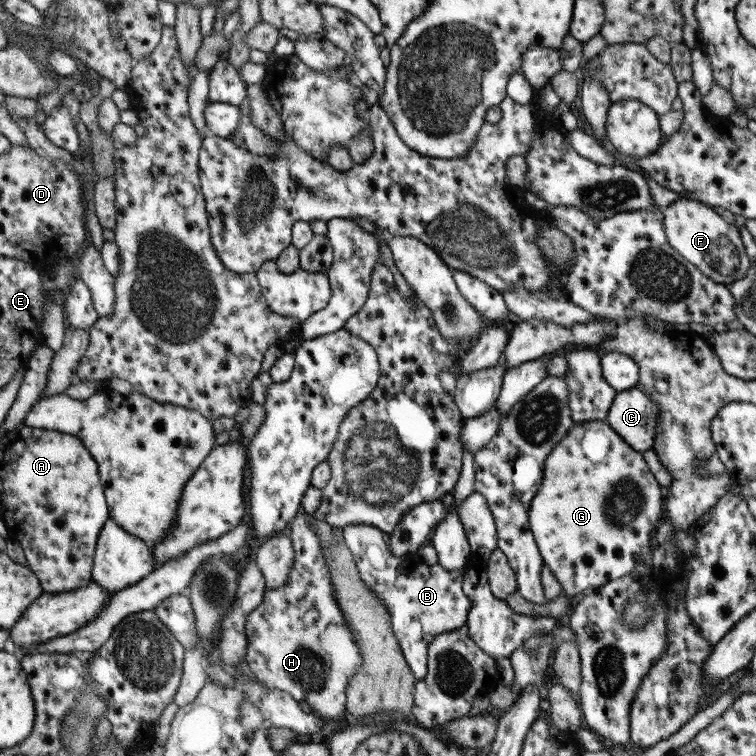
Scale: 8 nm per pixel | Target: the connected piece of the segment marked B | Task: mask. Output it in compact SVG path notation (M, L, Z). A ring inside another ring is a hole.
M352 524L341 529L344 543L351 551L351 556L358 571L359 578L370 588L381 604L390 614L390 625L399 648L412 672L413 678L420 681L426 675L426 650L430 640L435 635L455 630L464 626L470 609L470 600L461 588L463 570L443 571L437 564L427 566L416 554L402 557L391 556L390 548L385 540L385 534L378 528L366 524Z

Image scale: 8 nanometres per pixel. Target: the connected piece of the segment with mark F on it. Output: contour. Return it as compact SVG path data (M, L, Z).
M691 199L675 200L661 211L667 242L681 258L694 264L701 274L726 286L745 276L749 268L749 260L735 225L719 217L711 207Z

